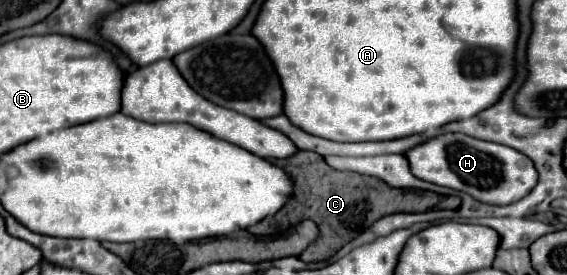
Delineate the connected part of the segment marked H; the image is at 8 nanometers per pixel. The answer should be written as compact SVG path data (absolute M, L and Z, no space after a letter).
M443 133L429 139L423 145L417 145L405 153L411 165L411 173L423 181L451 187L463 191L473 199L489 205L511 205L523 199L537 185L537 169L533 161L523 153L481 139L473 139L461 133Z

